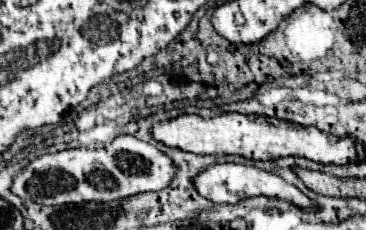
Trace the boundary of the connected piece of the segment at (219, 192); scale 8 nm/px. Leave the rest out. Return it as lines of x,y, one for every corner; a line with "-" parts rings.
215,164
207,170
203,170
195,178
195,188
199,190
201,196
205,196
205,198
209,198
211,202
217,202
217,204
237,204
237,202
241,202
245,198
251,198
251,196
267,196
267,198
287,200
287,202
299,206
305,212
319,212
319,206
317,206
315,200
307,198
299,188
285,182
281,176
259,170
255,166
245,166
245,164

